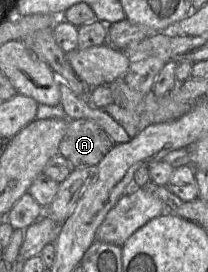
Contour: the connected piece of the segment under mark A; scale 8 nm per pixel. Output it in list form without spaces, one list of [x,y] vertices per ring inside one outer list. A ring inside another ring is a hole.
[[[89,119],[69,120],[59,145],[59,154],[66,158],[72,167],[93,167],[104,158],[113,145],[112,139],[96,122]]]

